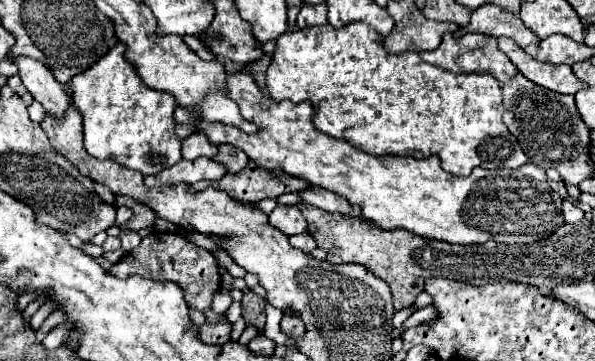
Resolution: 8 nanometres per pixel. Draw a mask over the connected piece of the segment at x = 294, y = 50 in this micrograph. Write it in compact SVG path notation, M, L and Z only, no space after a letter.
M351 22L341 30L331 24L293 30L277 38L273 62L267 70L267 90L273 100L313 102L315 126L333 136L345 138L369 154L397 156L439 156L443 170L467 176L473 168L521 168L527 158L517 138L503 124L503 92L491 74L455 74L427 64L417 52L389 54L383 38L365 22Z

